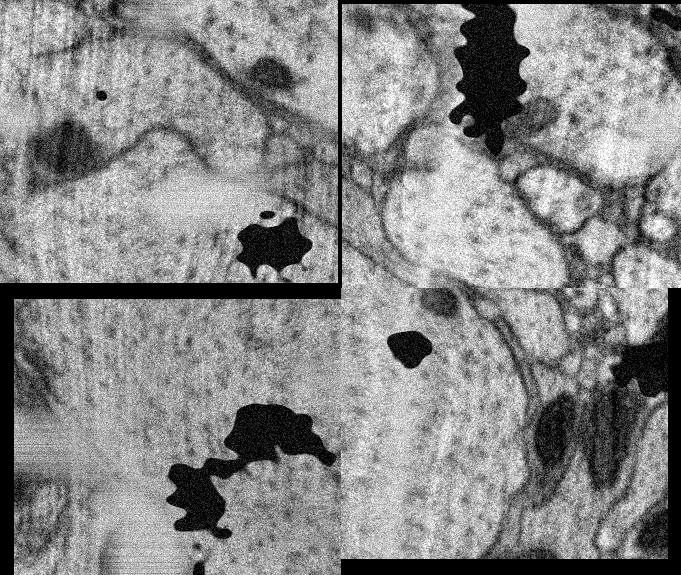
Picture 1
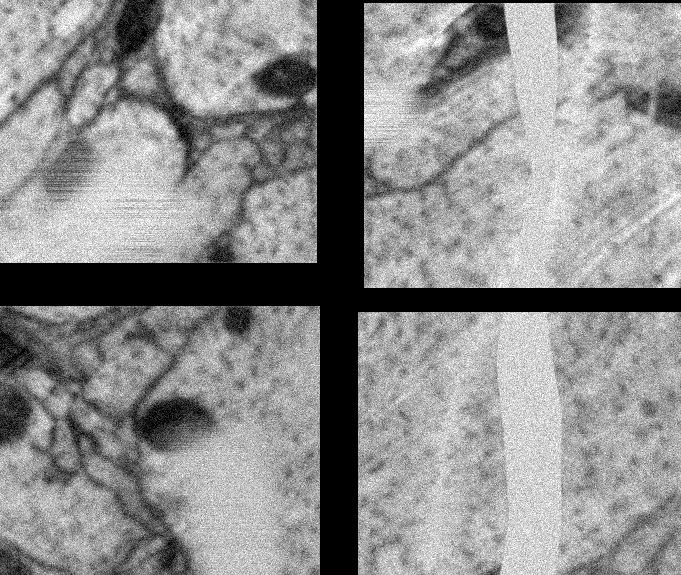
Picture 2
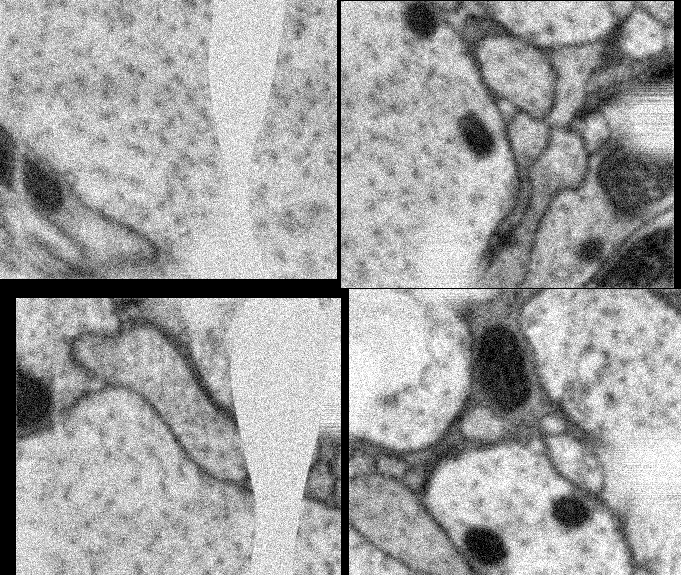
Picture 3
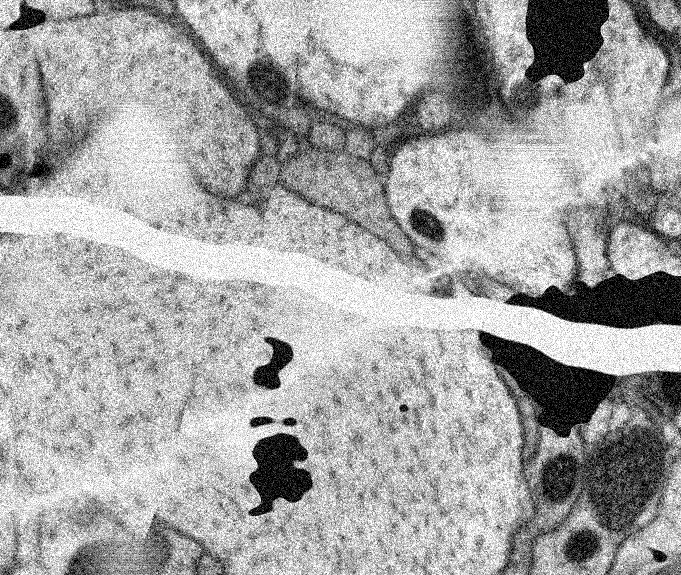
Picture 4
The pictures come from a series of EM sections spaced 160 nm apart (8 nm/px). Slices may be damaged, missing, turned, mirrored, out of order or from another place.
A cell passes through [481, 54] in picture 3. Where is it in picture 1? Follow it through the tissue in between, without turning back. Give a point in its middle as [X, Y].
[538, 319]

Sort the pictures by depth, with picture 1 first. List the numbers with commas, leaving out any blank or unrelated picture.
1, 4, 3, 2

